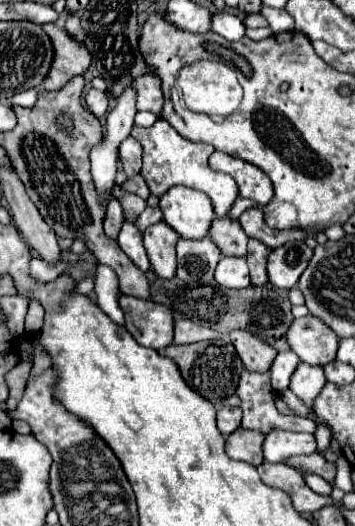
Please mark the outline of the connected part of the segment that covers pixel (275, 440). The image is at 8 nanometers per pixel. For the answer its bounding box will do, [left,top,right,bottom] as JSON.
[264,431,316,463]

